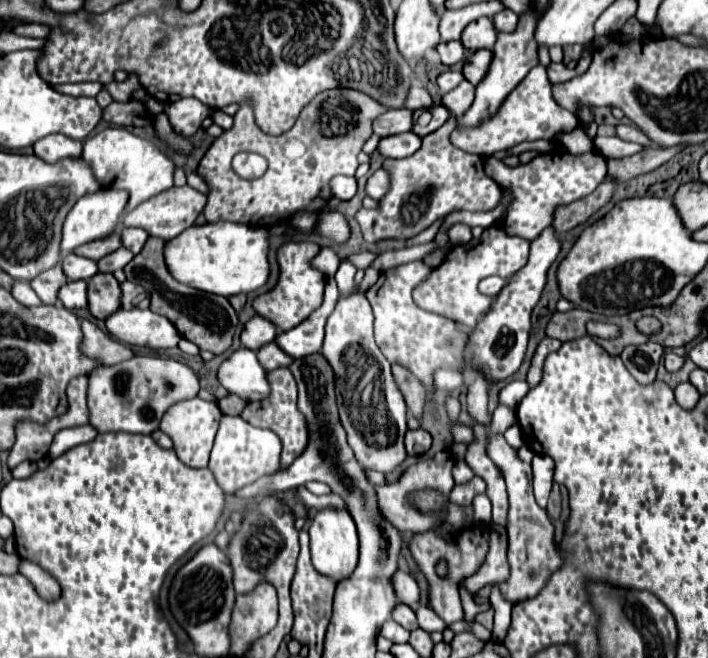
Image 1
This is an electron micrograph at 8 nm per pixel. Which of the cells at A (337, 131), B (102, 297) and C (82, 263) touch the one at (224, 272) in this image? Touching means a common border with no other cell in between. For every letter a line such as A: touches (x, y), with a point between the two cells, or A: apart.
A: touches (239, 223)
B: apart
C: apart

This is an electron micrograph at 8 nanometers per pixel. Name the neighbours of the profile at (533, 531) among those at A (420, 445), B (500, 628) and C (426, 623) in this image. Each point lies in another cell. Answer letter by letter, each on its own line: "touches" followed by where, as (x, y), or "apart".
A: apart
B: touches (504, 596)
C: apart

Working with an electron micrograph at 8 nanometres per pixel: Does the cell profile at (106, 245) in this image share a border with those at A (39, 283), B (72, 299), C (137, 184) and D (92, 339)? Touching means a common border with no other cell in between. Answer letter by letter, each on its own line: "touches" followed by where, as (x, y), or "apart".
A: apart
B: apart
C: apart
D: apart

